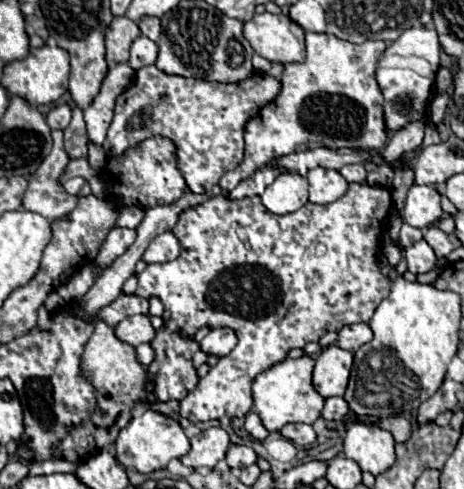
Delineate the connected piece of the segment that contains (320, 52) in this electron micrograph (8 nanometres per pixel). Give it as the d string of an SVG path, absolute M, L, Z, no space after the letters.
M306 34L306 58L304 62L284 64L282 72L282 90L280 94L266 104L256 116L252 116L244 128L244 160L232 172L226 172L220 178L220 188L230 192L244 178L250 178L258 168L266 166L270 160L300 152L312 150L318 146L326 148L354 148L354 150L382 150L386 146L386 122L384 122L384 96L376 82L376 62L386 50L386 44L380 40L366 40L362 44L352 44L336 38L334 34Z

